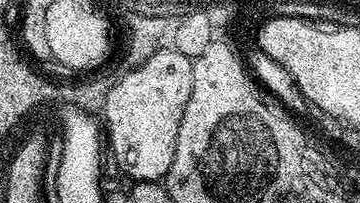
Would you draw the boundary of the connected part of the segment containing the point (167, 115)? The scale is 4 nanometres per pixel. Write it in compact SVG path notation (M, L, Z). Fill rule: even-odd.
M184 53L155 56L152 63L136 68L131 79L123 79L105 92L101 110L102 117L107 118L105 135L111 138L110 154L128 180L154 183L166 176L169 165L173 165L177 129L181 129L181 117L185 113L189 93L193 93L193 61Z

